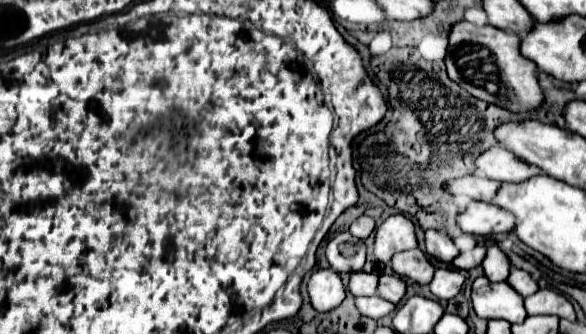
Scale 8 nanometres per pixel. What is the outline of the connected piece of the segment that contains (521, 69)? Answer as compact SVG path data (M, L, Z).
M465 19L453 23L449 31L449 53L445 57L449 79L457 81L473 97L511 111L531 111L539 107L543 91L535 77L537 65L519 53L519 41L519 35L491 25L477 27Z

